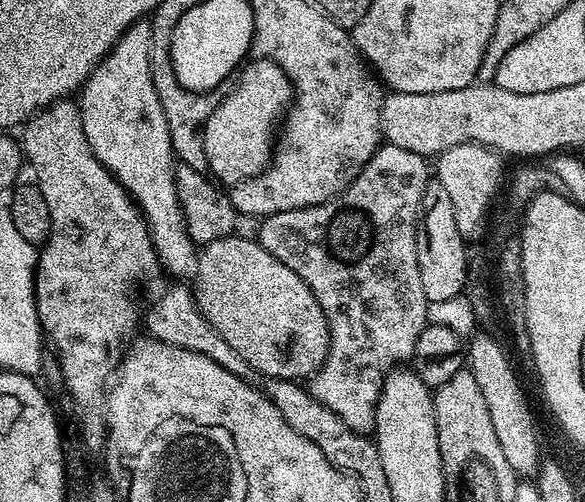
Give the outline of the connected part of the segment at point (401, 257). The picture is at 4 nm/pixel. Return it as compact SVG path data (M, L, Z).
M384 144L374 152L374 156L370 156L367 164L356 174L356 179L342 193L336 194L330 200L326 200L317 206L307 206L290 212L269 214L260 223L258 239L260 246L266 248L266 252L270 252L278 260L282 260L282 264L286 264L286 268L290 268L294 272L298 272L298 276L302 276L304 283L314 292L314 296L328 321L328 331L330 332L328 355L324 363L320 365L319 370L307 379L306 389L319 402L326 404L326 408L330 408L354 432L359 434L371 435L373 433L376 424L376 405L380 399L385 380L388 379L393 370L411 359L416 352L418 336L422 336L424 327L429 325L429 301L426 292L422 292L422 276L418 276L418 248L416 247L416 227L420 220L420 205L429 181L430 162L425 155L410 152L407 148Z

